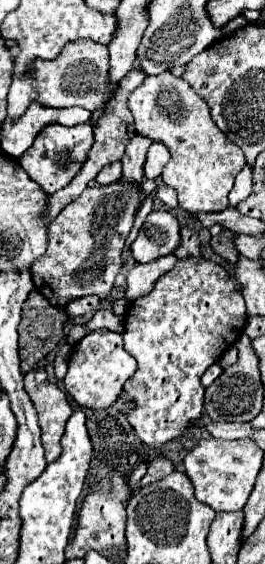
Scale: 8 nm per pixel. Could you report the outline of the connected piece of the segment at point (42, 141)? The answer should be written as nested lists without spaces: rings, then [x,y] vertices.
[[[91,121],[81,123],[77,127],[61,127],[59,123],[53,123],[45,129],[41,129],[41,133],[33,141],[33,145],[19,159],[19,163],[25,169],[25,173],[37,185],[43,187],[43,193],[53,195],[61,187],[69,185],[71,179],[77,175],[77,171],[81,171],[81,167],[85,165],[85,159],[89,157],[91,147],[93,147],[93,125],[91,125]]]

